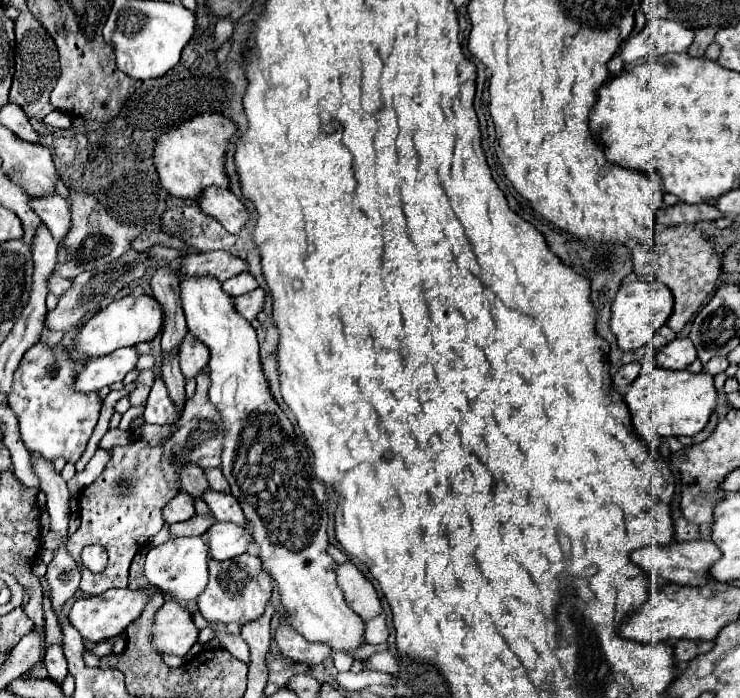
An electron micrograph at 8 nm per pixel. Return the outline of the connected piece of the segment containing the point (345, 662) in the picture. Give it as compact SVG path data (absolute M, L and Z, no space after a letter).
M331 653L331 659L333 659L333 665L337 671L349 671L351 669L351 663L353 659L349 655L343 655L343 653Z

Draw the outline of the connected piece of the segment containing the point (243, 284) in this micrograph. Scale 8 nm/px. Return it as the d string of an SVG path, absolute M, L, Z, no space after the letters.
M239 273L239 275L231 277L231 279L227 279L221 287L223 287L223 291L225 291L227 295L239 297L239 295L243 295L243 293L249 293L249 291L257 289L257 281L255 281L253 275L249 275L249 273Z

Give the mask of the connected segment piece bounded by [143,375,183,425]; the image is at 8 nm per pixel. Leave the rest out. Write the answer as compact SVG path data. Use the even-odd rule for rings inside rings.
M161 375L155 377L155 383L151 387L147 405L145 405L145 423L155 423L155 425L173 425L179 421L183 409L175 405L169 397L169 391L165 387L165 381ZM149 417L149 421L147 421Z

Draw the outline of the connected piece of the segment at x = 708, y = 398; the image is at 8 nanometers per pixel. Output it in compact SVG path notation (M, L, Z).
M655 367L649 375L639 375L625 393L625 401L631 413L633 429L643 441L659 437L681 437L697 435L709 421L713 407L717 403L717 389L713 387L713 377L707 373L671 371Z

